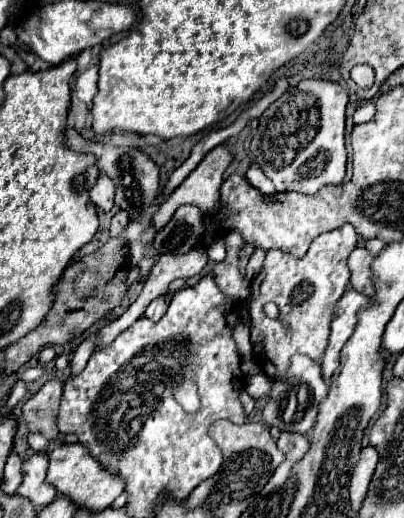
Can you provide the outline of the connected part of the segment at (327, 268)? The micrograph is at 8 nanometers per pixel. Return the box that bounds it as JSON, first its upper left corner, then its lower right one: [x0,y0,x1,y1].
[249,225,357,377]

